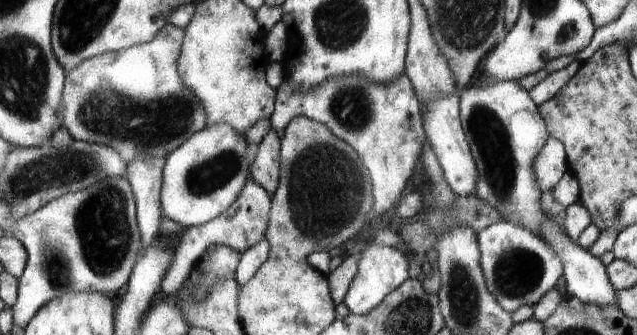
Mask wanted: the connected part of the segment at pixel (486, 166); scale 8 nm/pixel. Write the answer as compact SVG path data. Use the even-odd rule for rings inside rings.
M479 76L468 88L460 89L459 94L465 137L479 170L475 195L498 209L504 215L503 220L530 229L530 232L541 236L554 249L564 265L564 281L569 295L601 308L617 306L617 292L608 277L604 262L571 241L565 229L557 226L541 205L543 192L539 191L535 183L532 165L549 133L531 94L521 88L516 80L490 83L487 76Z

